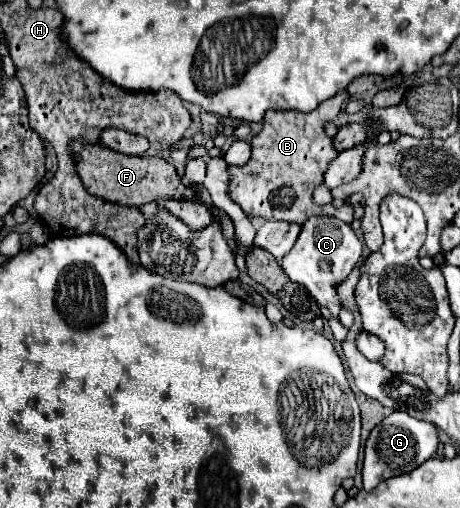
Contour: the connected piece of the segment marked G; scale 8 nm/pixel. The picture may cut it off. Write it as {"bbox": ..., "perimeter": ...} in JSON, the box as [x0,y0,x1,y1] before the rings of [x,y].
{"bbox":[362,411,438,491],"perimeter":[[[394,411],[392,415],[388,415],[382,423],[378,423],[372,429],[372,433],[366,441],[364,469],[362,469],[364,489],[372,491],[384,479],[414,471],[426,459],[430,459],[436,453],[436,449],[438,449],[438,433],[436,433],[434,425],[430,425],[428,421],[414,419],[408,413]]]}

